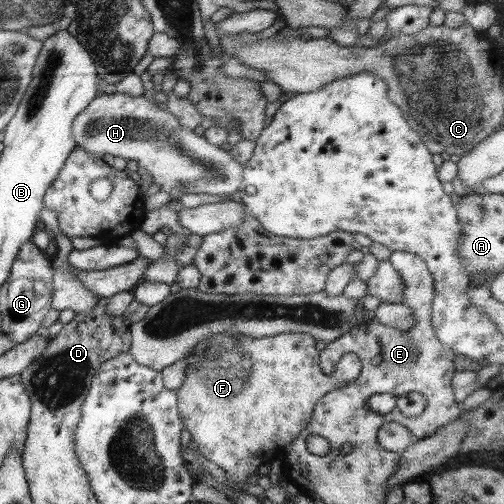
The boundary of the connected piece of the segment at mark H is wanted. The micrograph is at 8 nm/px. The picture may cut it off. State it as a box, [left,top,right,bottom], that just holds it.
[71,93,242,199]

